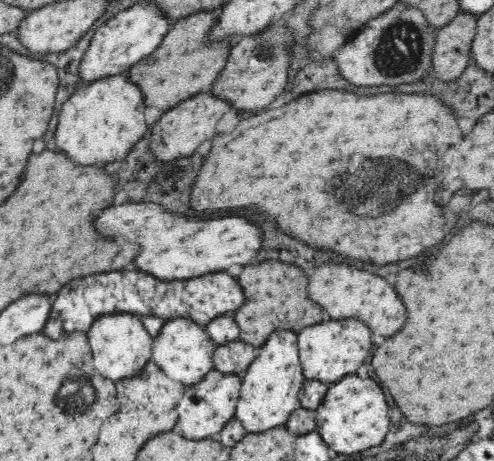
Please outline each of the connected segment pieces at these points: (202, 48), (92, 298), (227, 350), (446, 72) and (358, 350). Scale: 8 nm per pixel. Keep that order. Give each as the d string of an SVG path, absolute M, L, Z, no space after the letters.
M216 9L200 10L175 20L156 51L133 64L127 72L129 81L142 89L146 96L146 107L166 112L198 92L210 91L218 74L226 67L232 50L232 43L228 39L218 42L209 36L218 21L219 10Z
M122 268L119 271L94 273L64 284L52 304L52 312L44 328L44 334L56 338L58 334L62 334L62 330L86 333L90 324L100 316L112 313L130 313L138 316L153 314L165 322L184 317L206 327L211 321L226 315L226 312L238 310L238 306L242 306L244 302L242 286L226 272L202 274L196 278L174 282L154 278L155 276L138 272L134 268Z
M239 339L226 344L215 345L213 352L214 369L220 372L232 372L242 378L245 370L254 358L257 348Z
M462 11L454 20L436 29L432 73L438 80L456 80L472 64L471 50L477 31L477 17Z
M349 317L348 319L331 319L308 328L302 328L298 334L299 361L306 379L316 379L331 384L342 376L356 372L356 368L368 358L372 348L372 332L366 324Z

